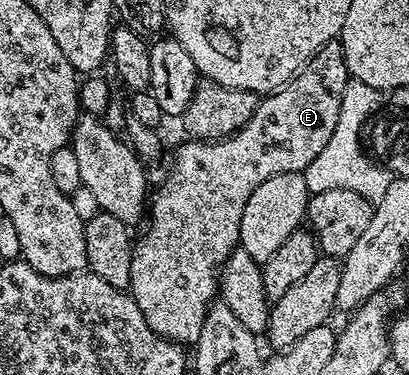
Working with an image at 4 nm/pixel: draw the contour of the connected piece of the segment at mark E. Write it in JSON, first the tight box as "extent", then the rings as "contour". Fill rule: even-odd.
{"extent":[127,40,350,347],"contour":[[[340,40],[328,41],[326,45],[319,47],[316,55],[309,60],[308,65],[297,76],[291,78],[281,88],[274,89],[272,93],[262,96],[258,100],[251,119],[247,119],[247,123],[243,123],[243,127],[239,127],[239,131],[230,133],[227,137],[222,137],[220,141],[185,139],[185,142],[174,151],[173,162],[169,165],[169,174],[162,179],[161,186],[157,190],[155,188],[152,190],[151,200],[147,205],[147,221],[150,221],[150,225],[146,227],[145,234],[141,238],[136,238],[135,252],[131,259],[130,281],[127,288],[133,302],[139,307],[139,311],[143,311],[143,319],[147,319],[151,331],[155,331],[161,337],[166,337],[168,341],[177,342],[182,347],[196,345],[203,328],[204,316],[207,315],[210,305],[213,304],[219,293],[219,266],[235,252],[241,240],[239,223],[243,219],[243,207],[247,207],[247,199],[251,199],[255,187],[259,187],[259,183],[263,183],[266,179],[271,179],[271,175],[304,173],[305,168],[311,163],[311,159],[315,159],[315,155],[319,155],[319,151],[323,151],[323,147],[327,147],[327,139],[331,139],[331,131],[335,131],[335,123],[339,121],[339,103],[343,101],[343,91],[350,79]]]}

